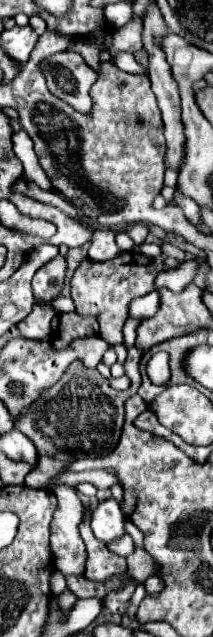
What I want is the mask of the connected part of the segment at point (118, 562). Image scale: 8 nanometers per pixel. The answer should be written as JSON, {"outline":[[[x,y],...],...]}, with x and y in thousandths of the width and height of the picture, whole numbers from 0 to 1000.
{"outline":[[[399,802],[380,824],[371,824],[408,865],[408,884],[399,884],[390,906],[408,906],[418,912],[446,912],[446,915],[502,915],[531,906],[568,906],[596,896],[596,881],[587,881],[587,874],[521,868],[493,852],[446,846],[418,815],[427,815],[427,802]]]}

